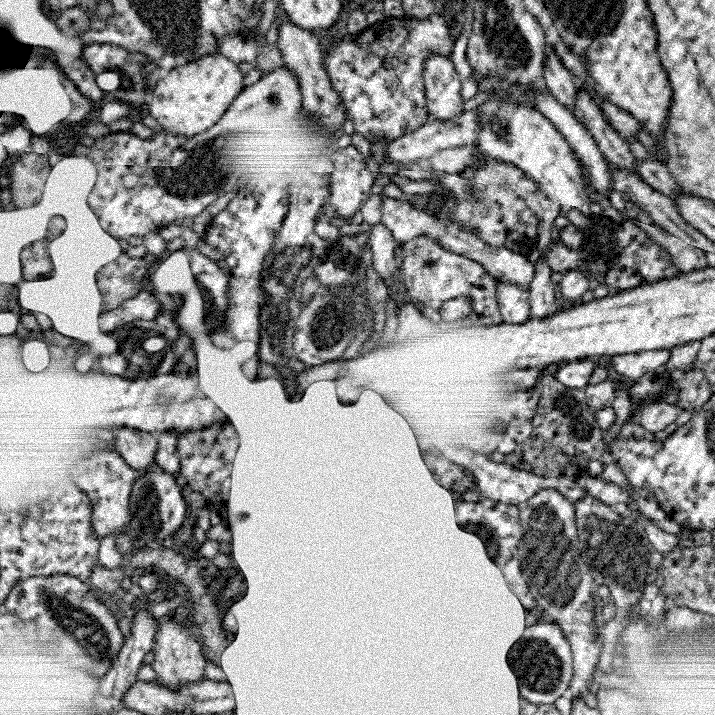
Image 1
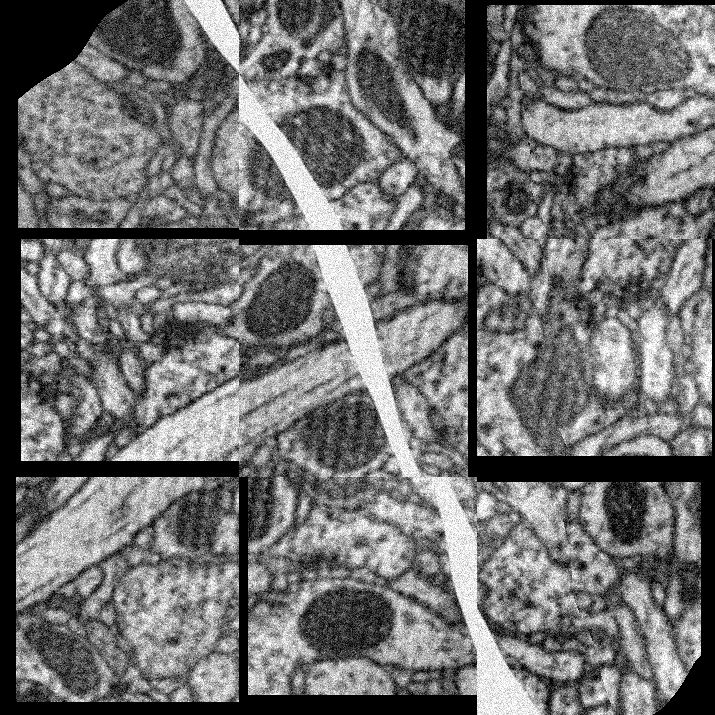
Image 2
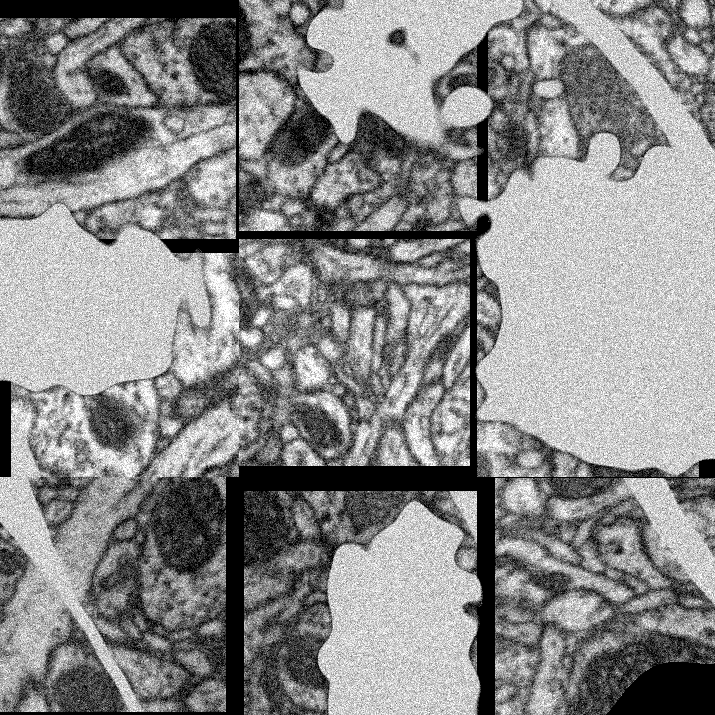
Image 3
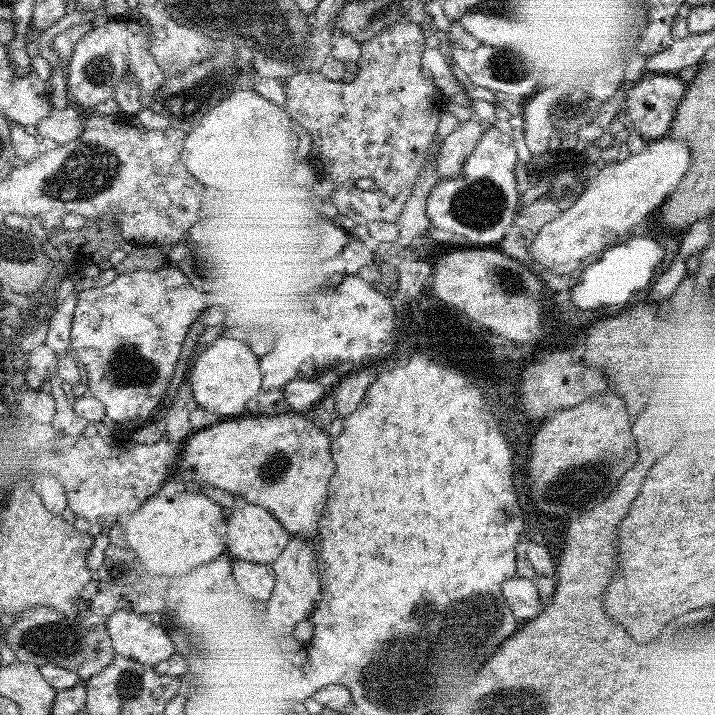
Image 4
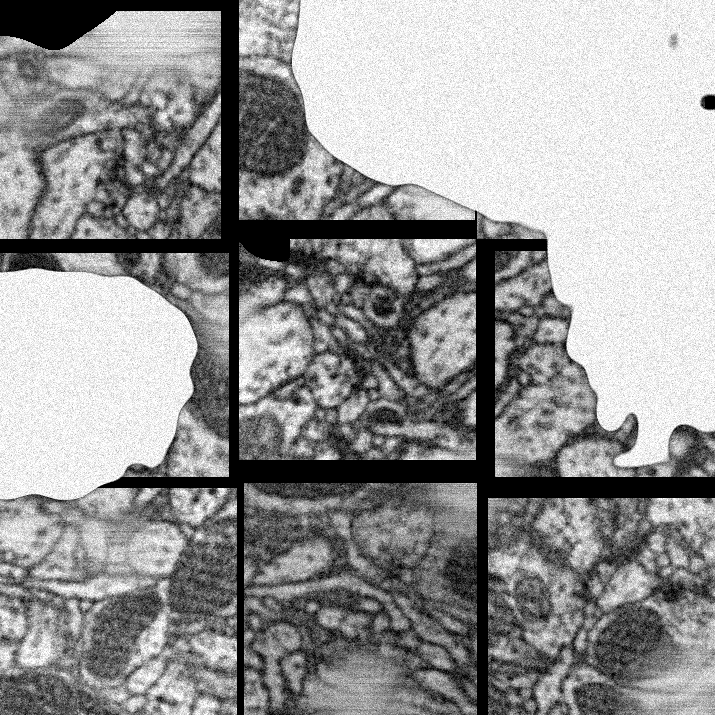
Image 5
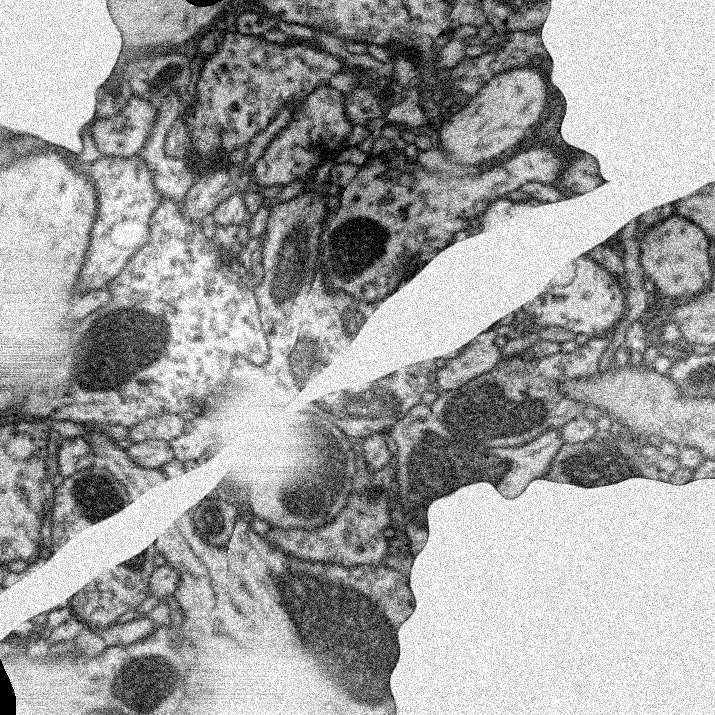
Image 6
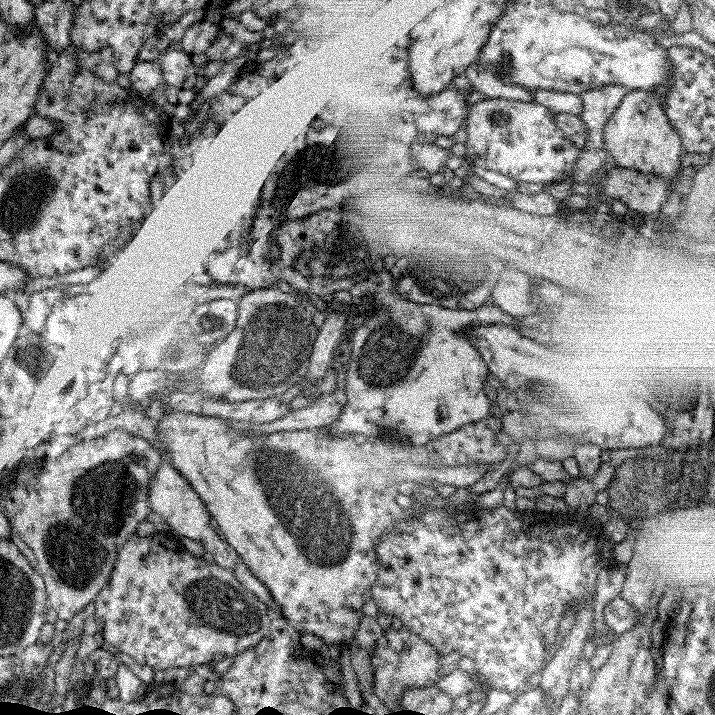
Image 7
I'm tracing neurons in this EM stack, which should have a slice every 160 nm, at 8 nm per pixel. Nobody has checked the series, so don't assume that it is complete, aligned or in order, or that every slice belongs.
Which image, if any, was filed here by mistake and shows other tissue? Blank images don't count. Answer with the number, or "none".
4

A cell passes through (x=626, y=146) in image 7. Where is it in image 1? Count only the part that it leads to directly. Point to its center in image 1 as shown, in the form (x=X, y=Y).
(x=192, y=98)

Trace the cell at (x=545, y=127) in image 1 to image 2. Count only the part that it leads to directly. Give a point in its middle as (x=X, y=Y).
(x=614, y=370)

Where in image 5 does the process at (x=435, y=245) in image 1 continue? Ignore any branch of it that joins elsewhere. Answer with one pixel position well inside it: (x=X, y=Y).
(x=501, y=606)

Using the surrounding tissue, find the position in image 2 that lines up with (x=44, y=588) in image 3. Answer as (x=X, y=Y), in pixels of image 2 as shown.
(x=508, y=145)

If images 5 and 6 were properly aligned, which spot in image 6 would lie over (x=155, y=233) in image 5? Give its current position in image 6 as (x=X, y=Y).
(x=231, y=231)

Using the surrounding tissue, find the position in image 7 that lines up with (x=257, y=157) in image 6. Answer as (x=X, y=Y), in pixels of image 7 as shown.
(x=188, y=13)

